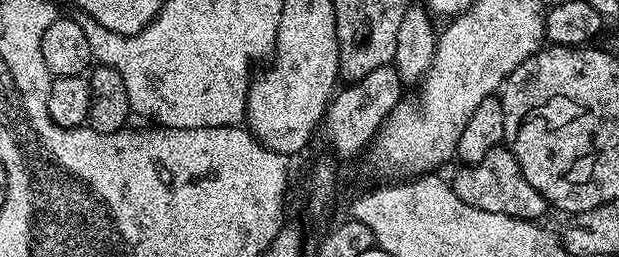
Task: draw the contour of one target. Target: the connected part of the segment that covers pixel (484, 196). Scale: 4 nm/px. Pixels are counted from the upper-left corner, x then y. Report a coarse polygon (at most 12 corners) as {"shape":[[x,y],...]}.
{"shape":[[500,145],[460,166],[457,197],[485,213],[542,220],[549,204]]}

